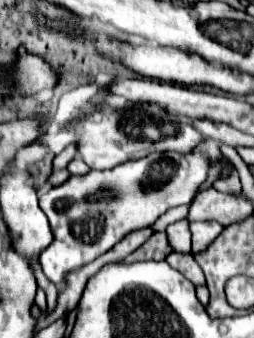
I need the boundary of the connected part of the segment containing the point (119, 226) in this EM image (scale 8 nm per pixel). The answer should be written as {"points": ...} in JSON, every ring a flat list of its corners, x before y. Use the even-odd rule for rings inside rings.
{"points":[[202,138,200,146,188,156,178,152,148,154,146,158,124,162,112,170,90,170,84,176,70,176,64,184,50,188,40,196,40,208,48,216,54,232,52,246,40,252,40,266,46,278,56,286,62,284,66,272,78,270,108,252,132,230,148,228,166,210,190,204,220,156,220,142]]}

